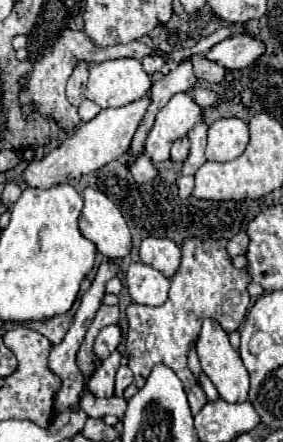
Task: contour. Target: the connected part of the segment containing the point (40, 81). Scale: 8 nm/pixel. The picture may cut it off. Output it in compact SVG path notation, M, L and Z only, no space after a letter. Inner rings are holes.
M67 28L67 30L63 30L63 32L59 34L59 38L43 52L41 60L35 60L35 62L33 62L33 72L31 72L27 78L21 80L23 84L27 84L27 90L21 92L23 112L29 114L29 112L31 112L29 102L35 102L37 108L39 108L39 112L41 112L43 116L53 118L63 130L73 132L73 130L77 128L77 124L81 122L81 118L79 118L79 114L77 114L77 108L71 106L71 104L67 102L67 98L65 98L65 86L67 86L69 76L73 74L73 68L75 68L81 60L85 60L87 64L99 64L99 62L113 60L113 58L137 58L137 60L141 60L141 58L145 58L145 56L149 56L149 54L161 54L161 52L147 48L147 46L145 46L143 42L139 42L139 40L133 40L133 42L129 42L129 44L115 44L115 46L109 46L109 48L97 48L83 32L79 32L79 30L69 30L69 28Z

